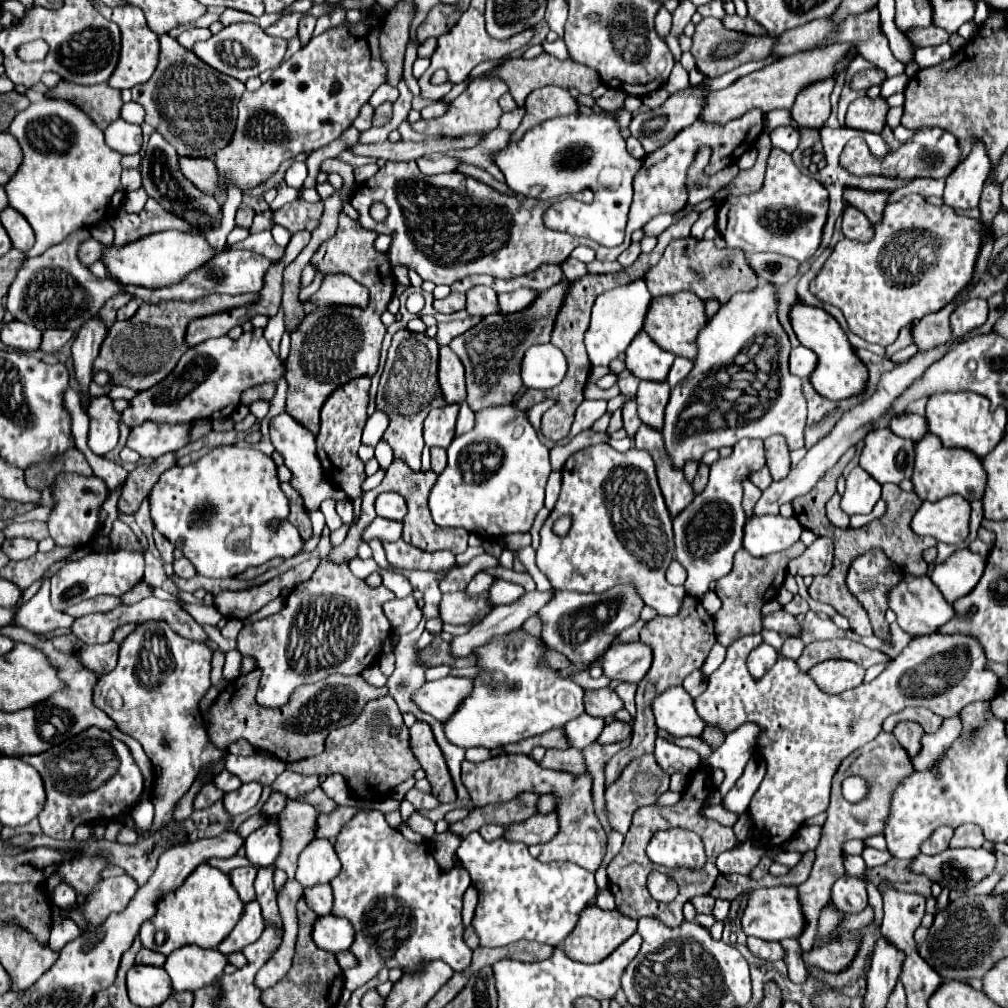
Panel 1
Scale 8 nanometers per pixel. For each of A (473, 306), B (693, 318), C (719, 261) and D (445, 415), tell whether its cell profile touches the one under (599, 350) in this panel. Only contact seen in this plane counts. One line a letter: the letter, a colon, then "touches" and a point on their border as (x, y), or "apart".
A: apart
B: touches (646, 314)
C: touches (647, 287)
D: apart

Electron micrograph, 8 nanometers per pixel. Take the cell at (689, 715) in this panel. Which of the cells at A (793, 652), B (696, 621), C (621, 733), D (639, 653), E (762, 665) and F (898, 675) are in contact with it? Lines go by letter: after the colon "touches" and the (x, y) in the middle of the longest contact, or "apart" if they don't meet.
A: apart
B: touches (654, 698)
C: apart
D: apart
E: apart
F: touches (698, 713)

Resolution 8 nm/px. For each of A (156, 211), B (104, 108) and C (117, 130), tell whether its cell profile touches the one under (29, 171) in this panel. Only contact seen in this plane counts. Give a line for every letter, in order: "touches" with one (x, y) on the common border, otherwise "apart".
A: touches (114, 212)
B: touches (86, 115)
C: touches (108, 145)

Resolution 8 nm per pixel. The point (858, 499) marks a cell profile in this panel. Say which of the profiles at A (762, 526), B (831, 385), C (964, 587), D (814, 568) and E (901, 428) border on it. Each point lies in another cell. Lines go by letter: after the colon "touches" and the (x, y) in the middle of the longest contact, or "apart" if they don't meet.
A: apart
B: apart
C: apart
D: apart
E: apart

